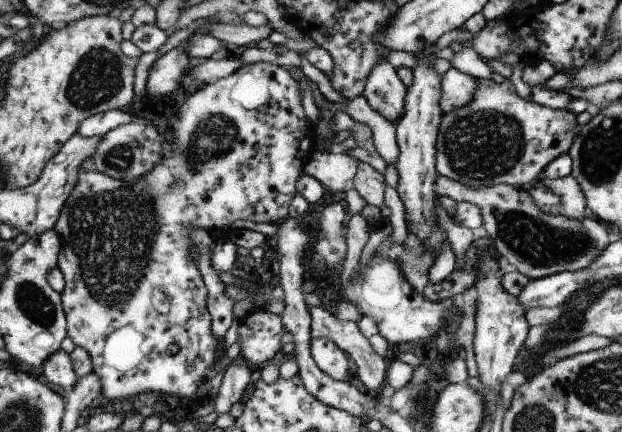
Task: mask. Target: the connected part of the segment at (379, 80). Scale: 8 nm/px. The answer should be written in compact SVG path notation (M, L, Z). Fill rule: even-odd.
M382 60L368 76L363 96L370 107L390 123L397 124L406 115L407 85L400 79L397 67Z

